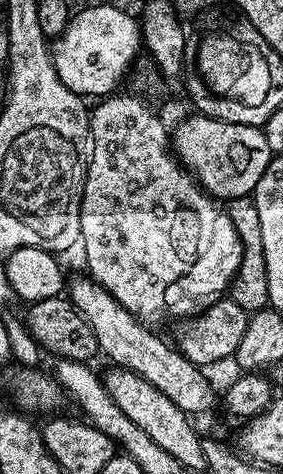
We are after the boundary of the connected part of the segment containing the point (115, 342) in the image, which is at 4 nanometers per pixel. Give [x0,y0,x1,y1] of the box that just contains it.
[68,275,214,415]

